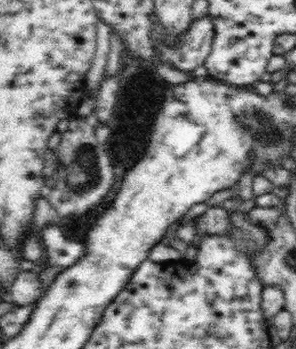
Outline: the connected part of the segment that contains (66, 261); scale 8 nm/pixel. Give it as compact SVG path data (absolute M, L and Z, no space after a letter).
M48 225L40 232L42 246L45 249L45 258L41 263L44 266L60 266L68 268L76 265L84 253L84 243L70 241L64 237L57 225Z

